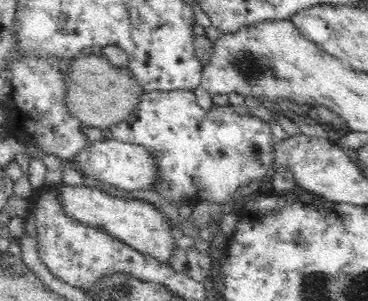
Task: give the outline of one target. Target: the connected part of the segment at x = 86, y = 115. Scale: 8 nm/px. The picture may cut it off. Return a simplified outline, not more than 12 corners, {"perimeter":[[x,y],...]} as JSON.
{"perimeter":[[77,55],[65,106],[101,130],[135,112],[143,87],[129,67]]}

